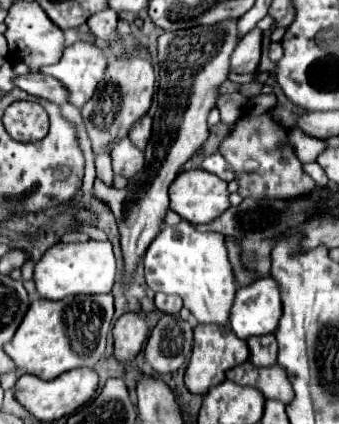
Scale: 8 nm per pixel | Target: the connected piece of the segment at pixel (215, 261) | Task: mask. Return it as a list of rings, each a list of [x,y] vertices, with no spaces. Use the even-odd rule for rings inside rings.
[[[181,221],[173,227],[163,227],[143,255],[145,279],[153,291],[177,293],[185,307],[195,315],[199,323],[225,325],[229,309],[235,299],[237,283],[233,267],[227,257],[225,237],[213,231],[197,231],[191,223]]]

